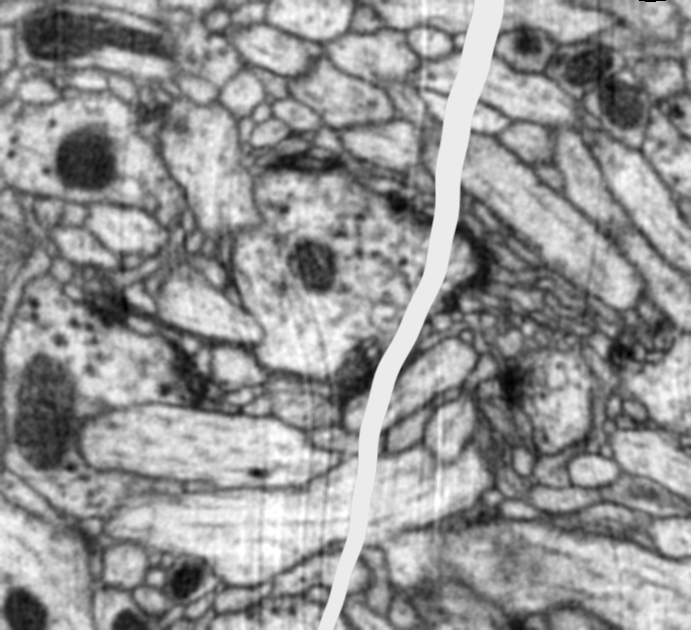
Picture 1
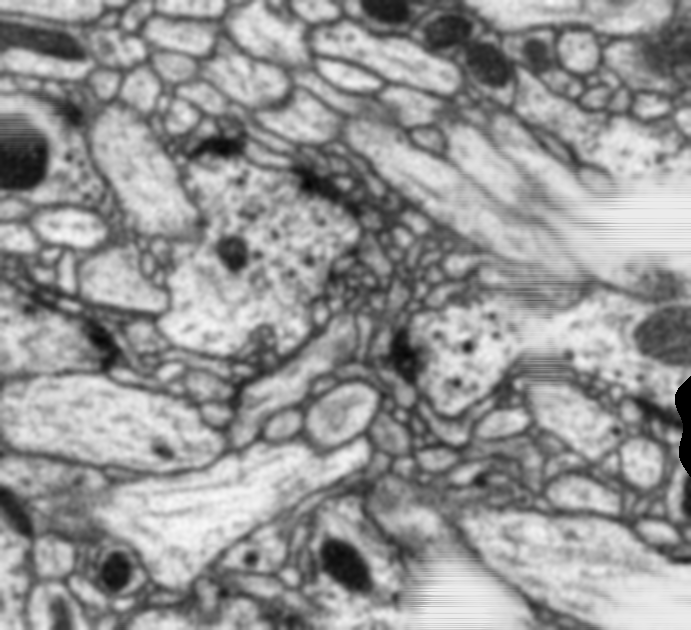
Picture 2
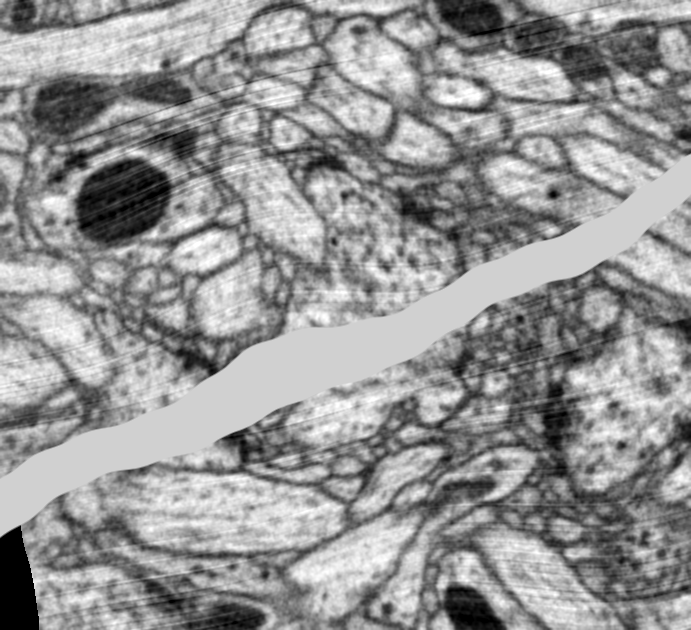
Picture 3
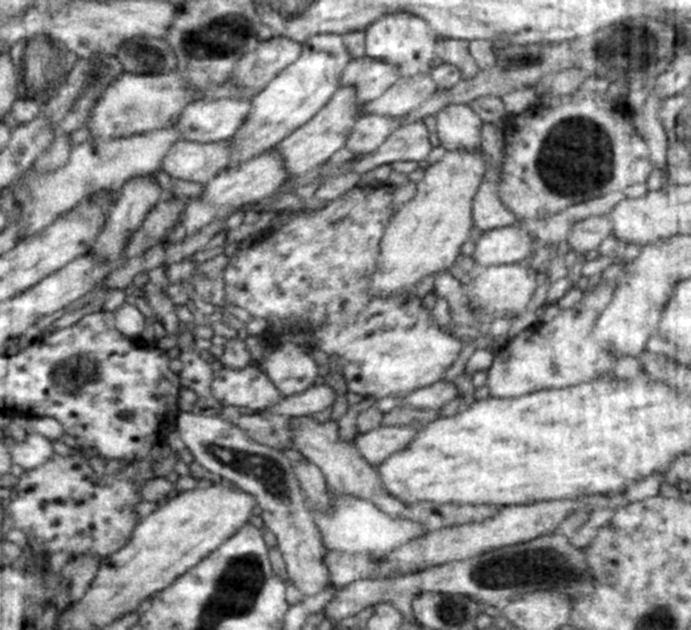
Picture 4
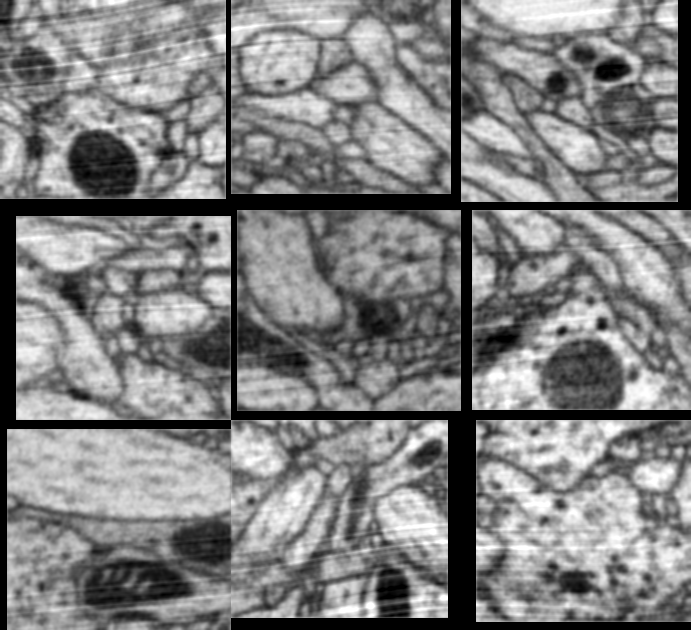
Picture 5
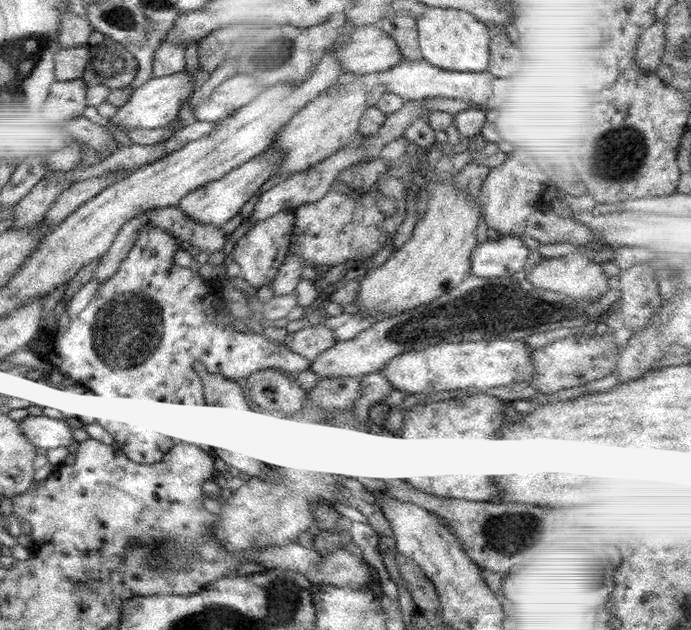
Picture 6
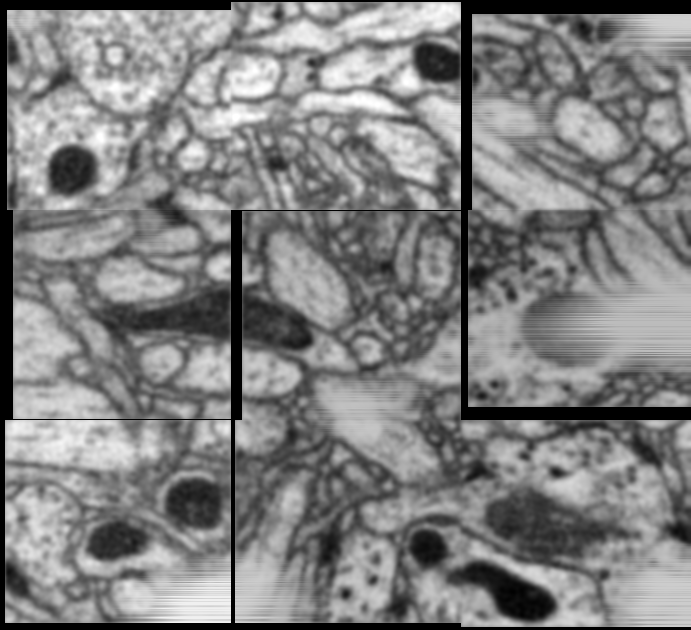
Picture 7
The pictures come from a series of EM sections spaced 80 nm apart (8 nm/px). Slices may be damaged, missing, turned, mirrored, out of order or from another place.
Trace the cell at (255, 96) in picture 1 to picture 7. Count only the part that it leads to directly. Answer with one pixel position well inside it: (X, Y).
(193, 158)

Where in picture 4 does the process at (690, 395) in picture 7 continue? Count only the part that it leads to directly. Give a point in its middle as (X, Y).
(35, 451)

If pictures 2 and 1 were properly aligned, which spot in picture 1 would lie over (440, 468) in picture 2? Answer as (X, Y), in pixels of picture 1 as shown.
(547, 509)

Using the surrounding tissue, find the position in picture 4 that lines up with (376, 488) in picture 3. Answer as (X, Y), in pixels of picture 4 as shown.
(339, 452)

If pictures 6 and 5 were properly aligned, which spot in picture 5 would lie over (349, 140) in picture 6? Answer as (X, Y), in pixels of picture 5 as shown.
(382, 165)

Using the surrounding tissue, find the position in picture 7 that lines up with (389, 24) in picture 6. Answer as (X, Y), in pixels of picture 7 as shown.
(314, 51)

